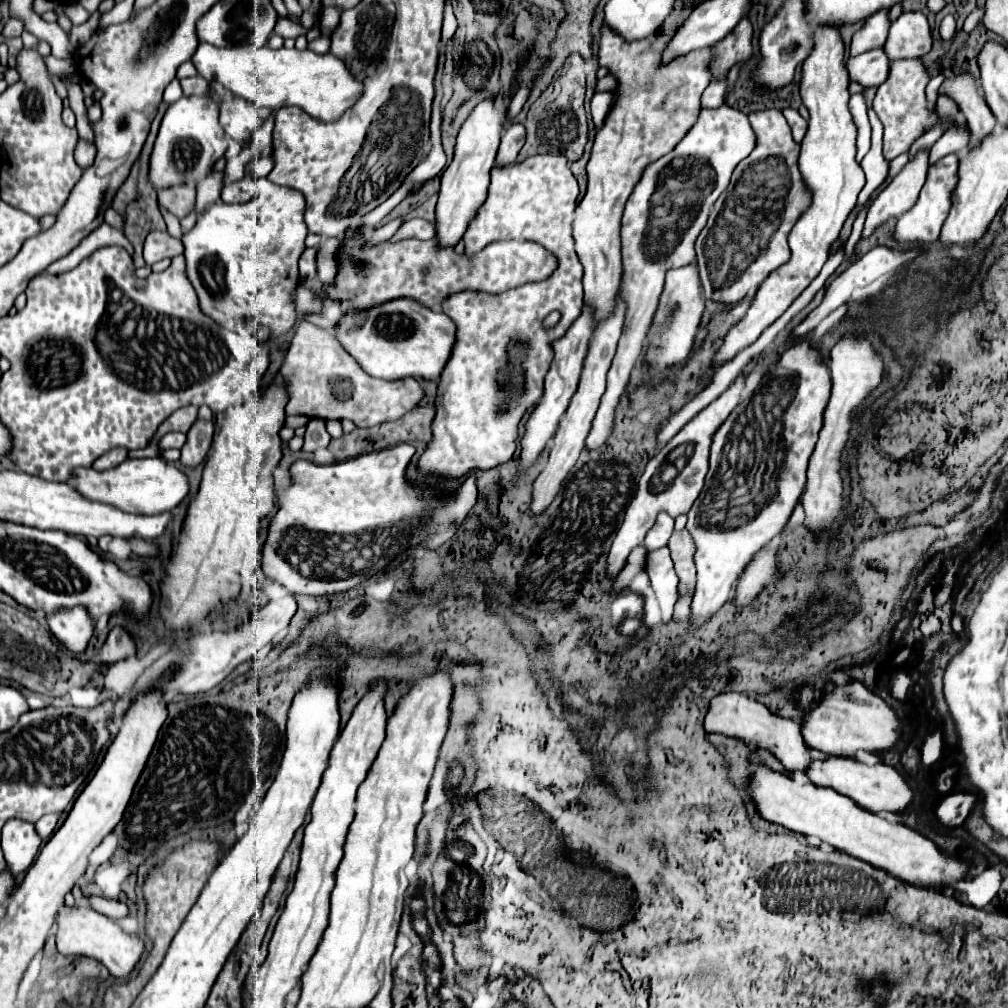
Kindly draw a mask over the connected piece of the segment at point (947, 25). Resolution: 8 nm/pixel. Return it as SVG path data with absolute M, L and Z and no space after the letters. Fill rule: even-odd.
M947 15L941 22L939 33L942 39L951 40L956 33L956 20L953 15Z

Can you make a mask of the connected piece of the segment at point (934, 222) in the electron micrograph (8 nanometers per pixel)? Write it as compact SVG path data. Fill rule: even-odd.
M950 153L950 155L942 157L940 161L936 161L934 165L930 165L926 183L920 191L916 205L912 209L908 209L908 213L902 213L898 217L896 239L898 241L912 241L912 243L932 243L932 241L936 241L940 237L942 223L948 217L950 193L952 193L956 181L958 181L958 155L956 153Z

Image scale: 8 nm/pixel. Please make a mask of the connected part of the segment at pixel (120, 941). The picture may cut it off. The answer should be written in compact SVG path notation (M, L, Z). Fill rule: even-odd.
M74 905L74 907L62 907L60 915L58 915L58 935L56 935L56 947L62 955L84 955L84 957L92 957L96 961L100 961L102 965L106 965L106 969L110 971L110 975L126 979L130 975L130 971L134 969L134 965L140 961L142 953L144 953L144 943L136 937L136 935L128 935L120 929L120 925L86 907L86 905Z

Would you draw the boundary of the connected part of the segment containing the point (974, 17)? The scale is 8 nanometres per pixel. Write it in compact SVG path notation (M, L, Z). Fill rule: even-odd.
M977 8L973 11L965 20L962 30L967 33L970 33L981 21L984 16L985 9Z

